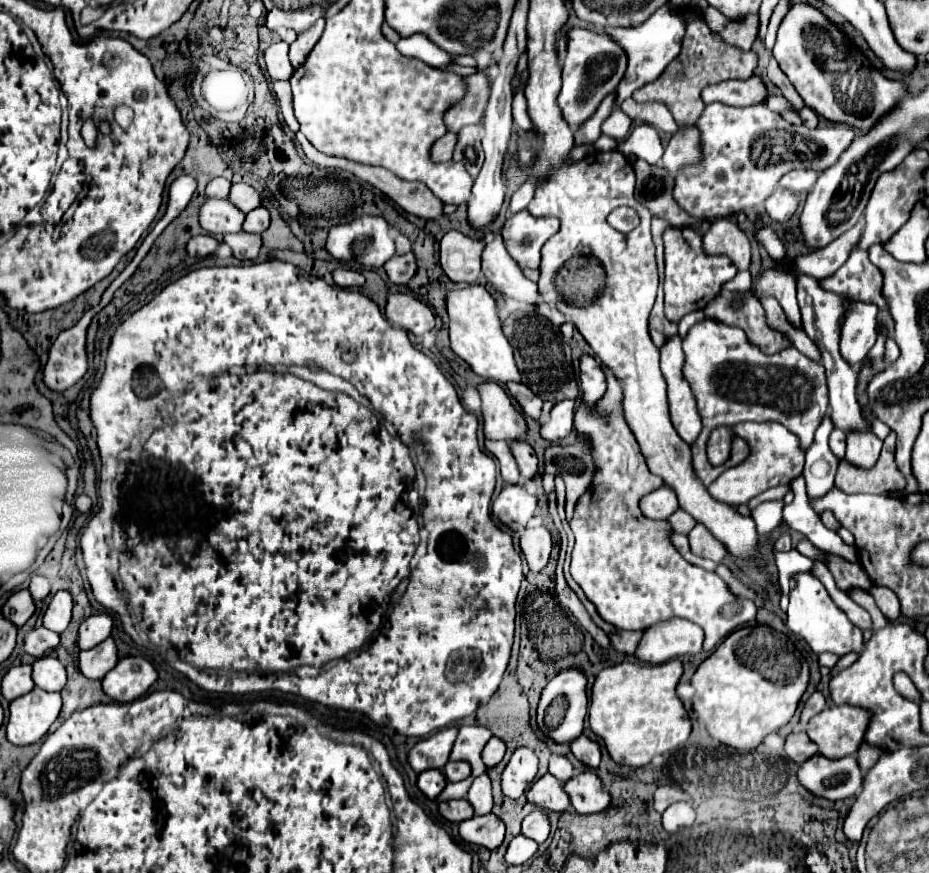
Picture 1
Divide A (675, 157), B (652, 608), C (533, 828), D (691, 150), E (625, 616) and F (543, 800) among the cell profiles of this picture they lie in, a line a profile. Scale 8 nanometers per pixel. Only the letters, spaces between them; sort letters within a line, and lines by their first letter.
A D
B E
C
F

